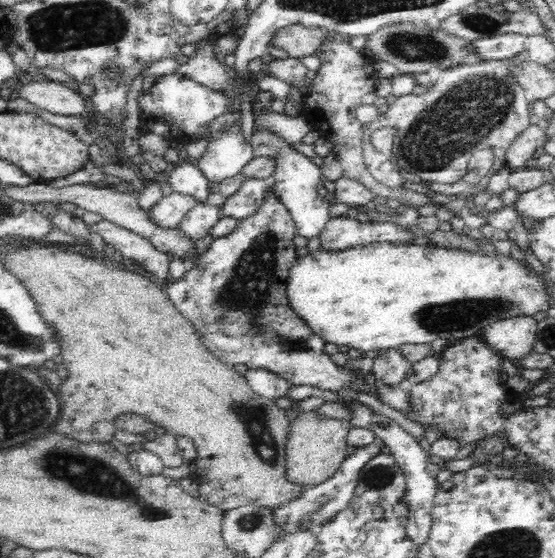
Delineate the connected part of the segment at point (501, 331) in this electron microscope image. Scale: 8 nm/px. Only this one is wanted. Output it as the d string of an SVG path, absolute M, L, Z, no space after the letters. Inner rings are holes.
M534 317L504 319L484 329L482 341L488 343L500 357L518 363L522 357L534 351L538 335L538 321Z

